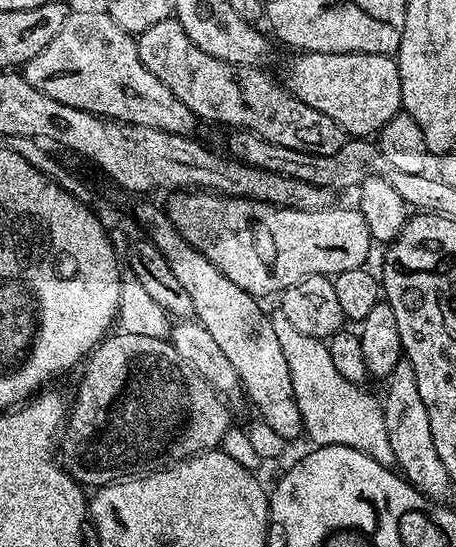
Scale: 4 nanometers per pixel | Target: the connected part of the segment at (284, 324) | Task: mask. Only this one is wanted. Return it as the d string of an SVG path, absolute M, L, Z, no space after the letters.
M279 311L271 314L274 335L278 335L278 344L286 355L286 367L290 367L290 383L294 383L294 395L298 399L298 409L302 415L302 429L313 442L313 446L337 445L338 447L350 447L354 451L362 451L363 455L370 455L376 463L382 463L389 467L395 466L394 450L390 447L390 435L386 435L386 419L384 418L384 406L376 401L361 386L352 384L334 367L330 360L330 351L327 344L319 337L302 335L290 324L290 319Z

